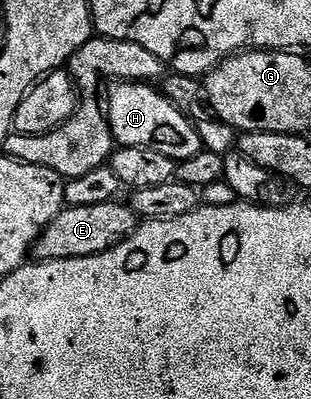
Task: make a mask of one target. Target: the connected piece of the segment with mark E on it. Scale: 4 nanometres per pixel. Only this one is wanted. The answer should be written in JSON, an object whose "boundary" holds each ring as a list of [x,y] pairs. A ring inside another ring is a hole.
{"boundary":[[[121,200],[107,204],[91,204],[89,208],[66,206],[46,230],[41,231],[31,251],[34,259],[43,262],[67,260],[68,258],[86,258],[102,254],[103,251],[117,246],[128,238],[139,225],[139,219],[128,205]]]}

